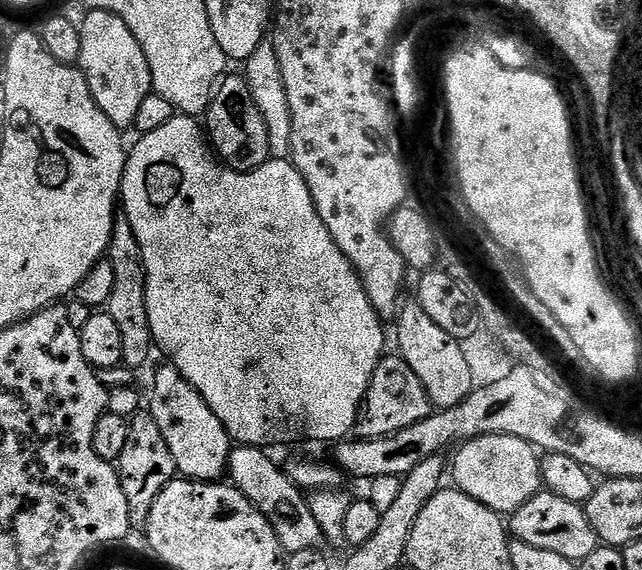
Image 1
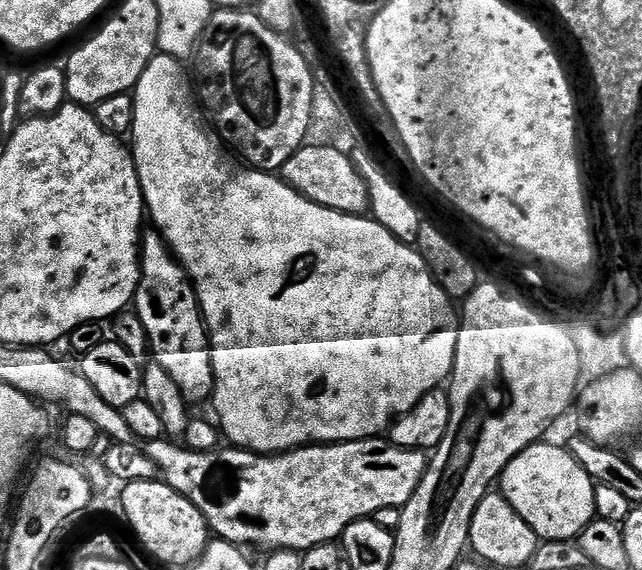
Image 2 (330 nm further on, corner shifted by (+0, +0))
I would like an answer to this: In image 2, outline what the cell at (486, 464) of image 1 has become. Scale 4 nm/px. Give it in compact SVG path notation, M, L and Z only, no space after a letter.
M548 443L531 444L517 454L499 478L498 492L518 510L522 522L526 522L541 541L575 541L586 526L597 519L597 483L582 470L567 447Z

